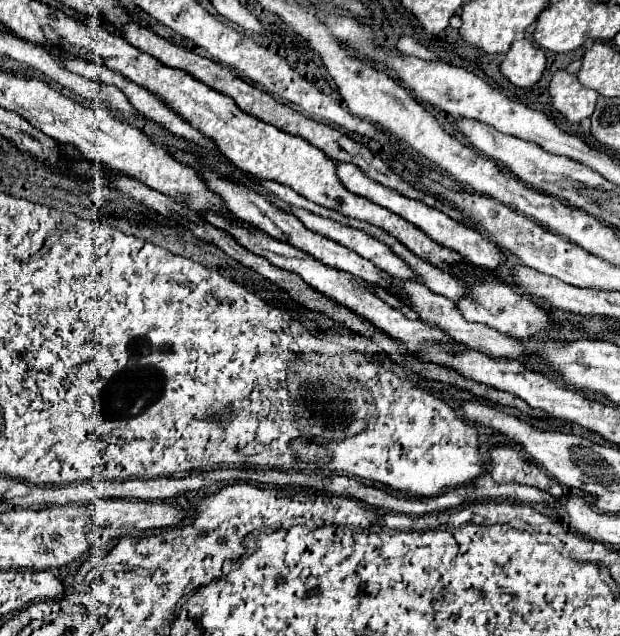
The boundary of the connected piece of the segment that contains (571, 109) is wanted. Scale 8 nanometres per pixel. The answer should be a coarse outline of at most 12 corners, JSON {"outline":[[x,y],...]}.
{"outline":[[556,71],[548,91],[570,123],[594,113],[598,93]]}

